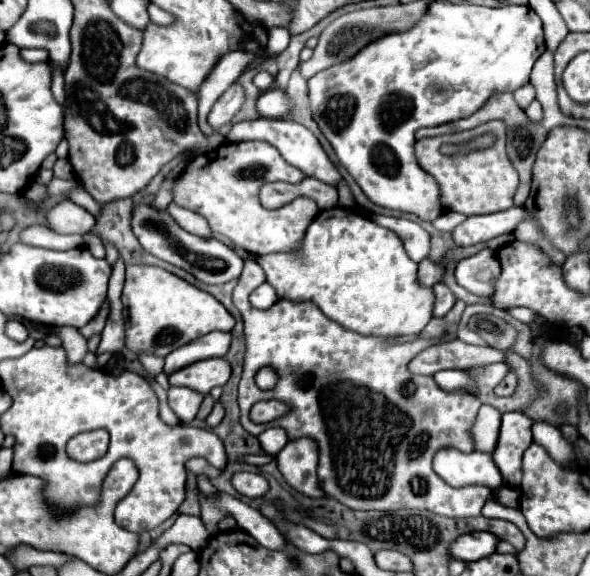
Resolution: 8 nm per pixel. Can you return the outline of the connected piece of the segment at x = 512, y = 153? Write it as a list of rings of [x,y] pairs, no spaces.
[[[527,82],[527,86],[521,86],[517,92],[513,92],[513,96],[511,94],[495,94],[493,100],[487,102],[473,116],[453,122],[455,130],[471,130],[471,128],[475,128],[479,124],[485,124],[487,120],[501,120],[501,122],[505,122],[505,126],[507,126],[507,156],[509,156],[511,164],[515,166],[515,170],[519,174],[519,188],[517,188],[517,194],[515,194],[515,204],[517,206],[523,206],[523,202],[529,198],[529,192],[531,192],[531,166],[535,162],[535,156],[537,156],[541,144],[545,142],[545,138],[547,138],[547,134],[551,130],[551,128],[541,128],[537,122],[531,122],[527,118],[525,110],[521,110],[521,108],[527,108],[533,98],[535,98],[535,88],[531,86],[531,82]]]

